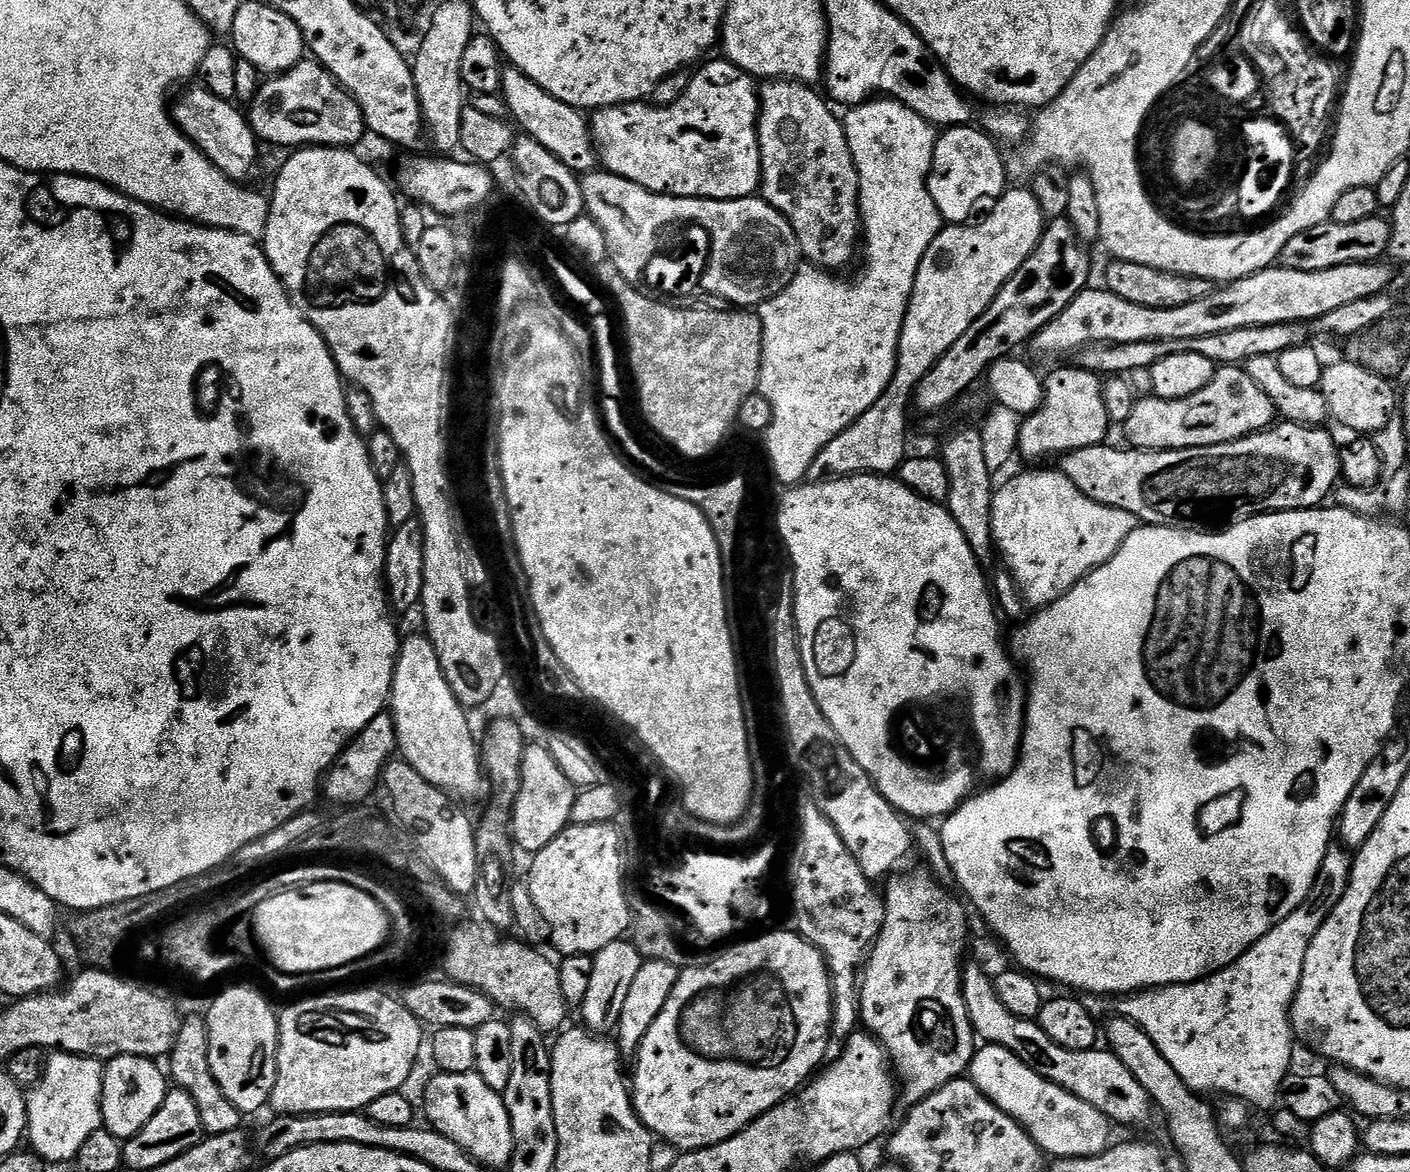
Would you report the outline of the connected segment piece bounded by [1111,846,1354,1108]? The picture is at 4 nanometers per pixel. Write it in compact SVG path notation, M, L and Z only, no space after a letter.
M1330 846L1322 858L1318 878L1310 894L1274 930L1270 930L1261 940L1254 942L1230 966L1221 972L1214 972L1202 980L1189 984L1171 984L1165 988L1153 988L1117 996L1111 1001L1113 1013L1134 1022L1158 1046L1158 1054L1178 1070L1178 1078L1197 1094L1213 1092L1216 1098L1228 1097L1243 1100L1249 1106L1264 1108L1276 1104L1280 1083L1290 1075L1292 1064L1292 1003L1296 1001L1296 991L1302 982L1302 970L1306 966L1306 950L1314 942L1314 934L1322 930L1326 918L1342 902L1348 883L1352 877L1353 853L1343 846Z

